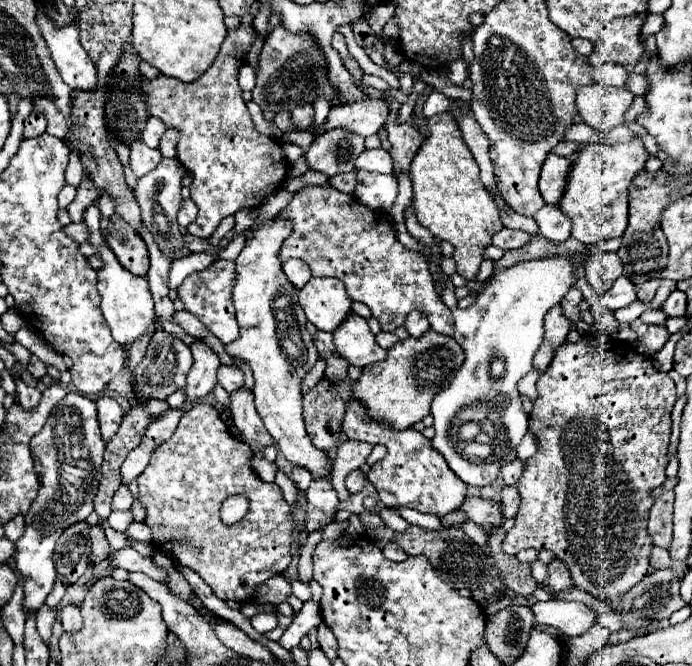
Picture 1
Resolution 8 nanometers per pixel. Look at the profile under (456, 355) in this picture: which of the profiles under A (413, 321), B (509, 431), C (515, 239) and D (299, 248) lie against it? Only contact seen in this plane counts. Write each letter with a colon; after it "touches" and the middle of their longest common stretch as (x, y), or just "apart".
A: touches (419, 336)
B: touches (453, 375)
C: apart
D: touches (440, 332)

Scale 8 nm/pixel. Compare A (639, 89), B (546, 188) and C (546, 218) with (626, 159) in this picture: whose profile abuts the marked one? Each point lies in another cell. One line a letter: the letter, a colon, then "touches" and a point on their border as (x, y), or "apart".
A: apart
B: touches (565, 181)
C: touches (567, 216)

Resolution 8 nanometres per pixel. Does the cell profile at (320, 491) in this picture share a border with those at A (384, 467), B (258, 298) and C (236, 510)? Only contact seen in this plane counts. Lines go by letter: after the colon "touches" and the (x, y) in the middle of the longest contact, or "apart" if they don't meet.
A: apart
B: touches (323, 478)
C: apart

